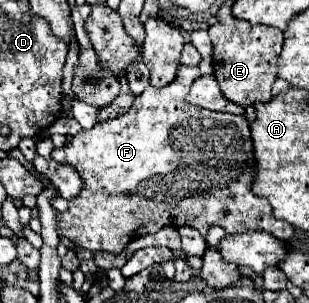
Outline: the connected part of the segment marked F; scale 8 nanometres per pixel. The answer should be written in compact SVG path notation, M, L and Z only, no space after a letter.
M179 66L177 78L169 86L149 86L133 100L129 112L115 120L97 122L91 130L83 130L73 136L63 148L53 150L51 158L73 166L85 182L81 194L69 202L69 210L59 214L61 236L89 252L105 250L111 254L119 254L127 242L137 236L157 232L163 226L179 228L189 224L203 236L207 236L211 226L223 226L227 234L265 230L281 240L289 240L293 236L293 226L285 220L273 218L271 206L251 192L257 166L247 118L191 106L185 100L193 80L199 76L201 72L197 66Z

